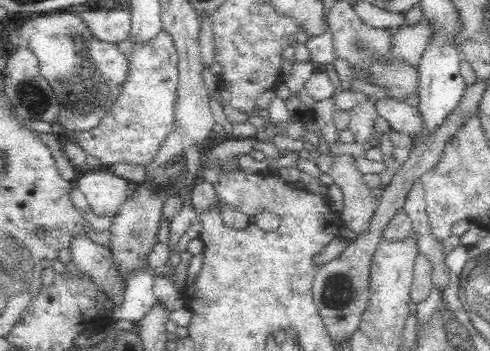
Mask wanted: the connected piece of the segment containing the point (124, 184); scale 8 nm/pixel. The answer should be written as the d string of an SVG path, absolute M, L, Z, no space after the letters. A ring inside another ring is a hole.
M90 171L81 172L74 181L85 196L88 205L99 216L113 218L119 212L121 204L127 201L132 184L113 172Z

